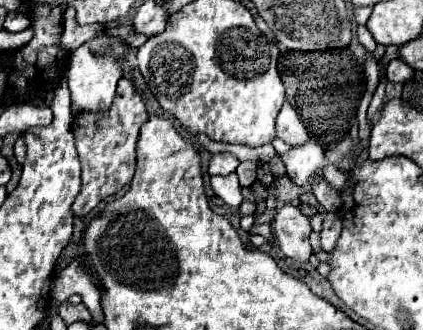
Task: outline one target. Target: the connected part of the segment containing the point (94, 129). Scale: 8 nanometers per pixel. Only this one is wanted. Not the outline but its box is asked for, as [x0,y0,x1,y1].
[73,79,147,217]

